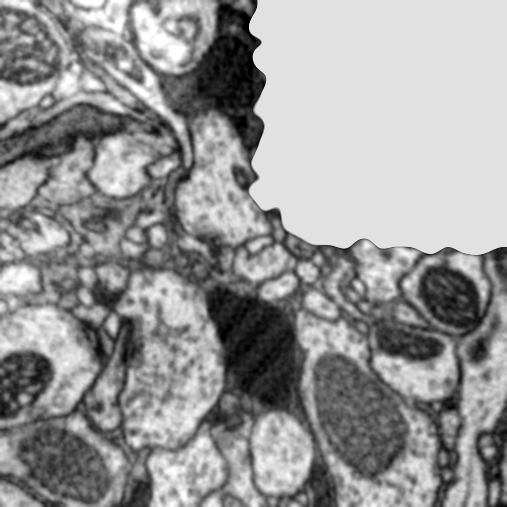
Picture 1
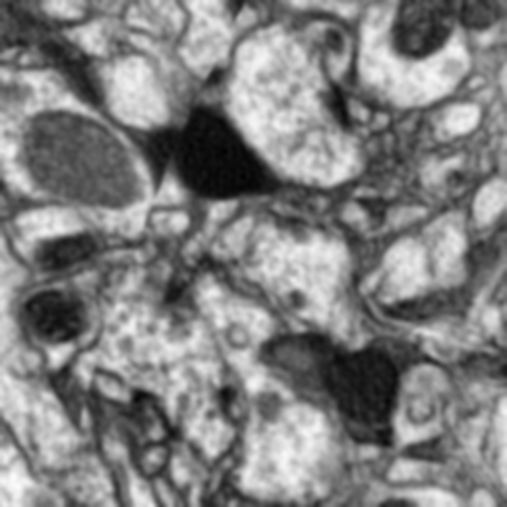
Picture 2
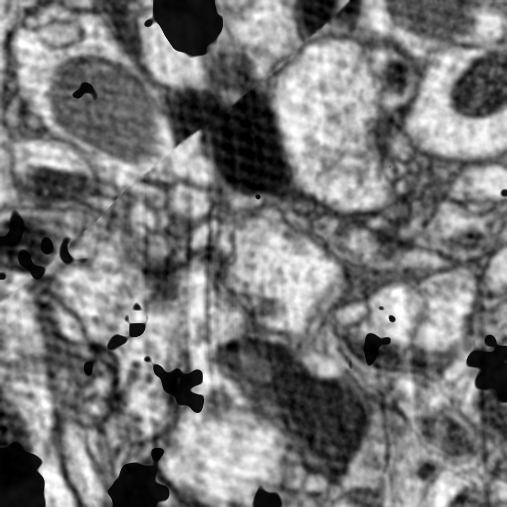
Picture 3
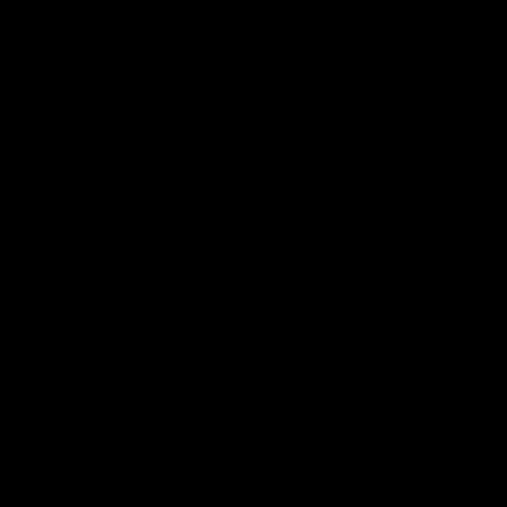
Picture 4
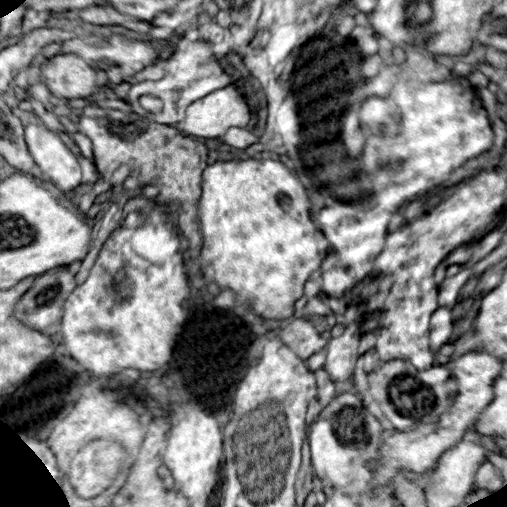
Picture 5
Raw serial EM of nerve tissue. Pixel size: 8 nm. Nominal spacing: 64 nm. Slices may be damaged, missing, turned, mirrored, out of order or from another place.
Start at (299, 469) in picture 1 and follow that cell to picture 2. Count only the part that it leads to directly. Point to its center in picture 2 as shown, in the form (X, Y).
(129, 84)

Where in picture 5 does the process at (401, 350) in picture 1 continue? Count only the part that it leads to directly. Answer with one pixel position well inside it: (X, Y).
(342, 441)

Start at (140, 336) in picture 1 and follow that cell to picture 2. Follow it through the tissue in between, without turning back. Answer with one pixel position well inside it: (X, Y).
(276, 91)

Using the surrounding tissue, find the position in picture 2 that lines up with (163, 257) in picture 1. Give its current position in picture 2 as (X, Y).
(345, 197)

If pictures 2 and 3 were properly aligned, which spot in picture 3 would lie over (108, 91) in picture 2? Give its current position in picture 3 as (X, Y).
(154, 46)

